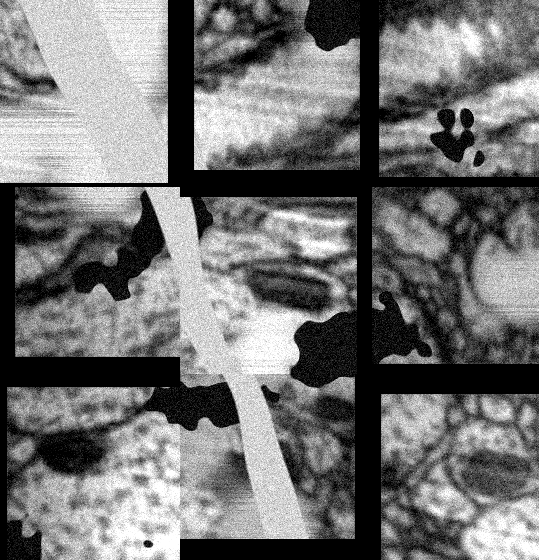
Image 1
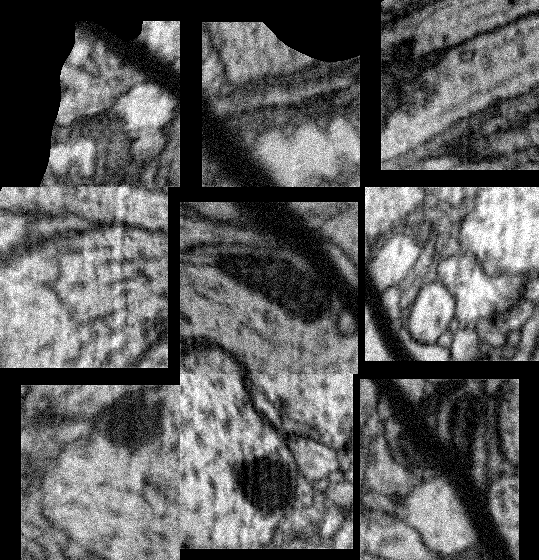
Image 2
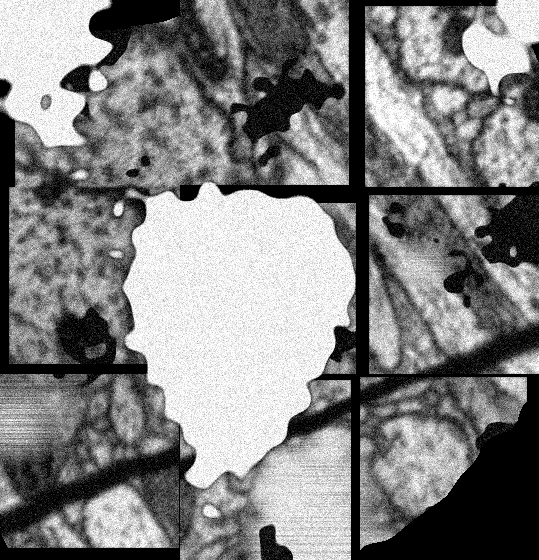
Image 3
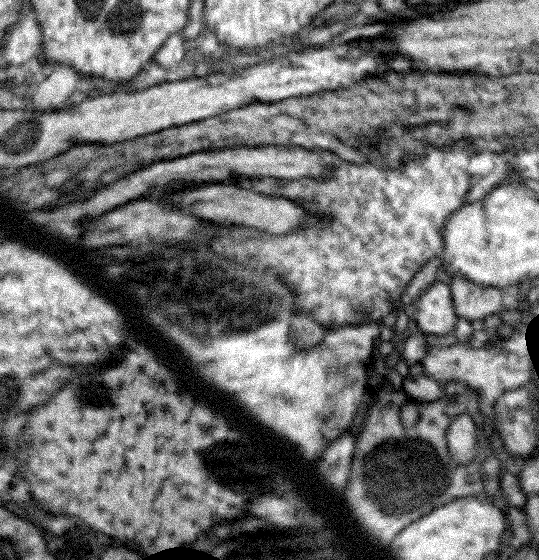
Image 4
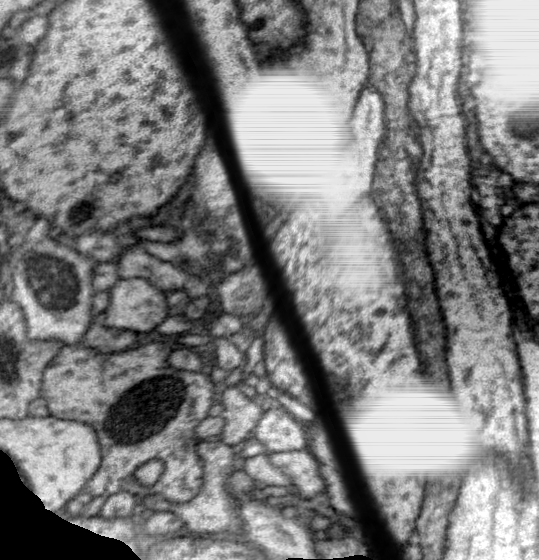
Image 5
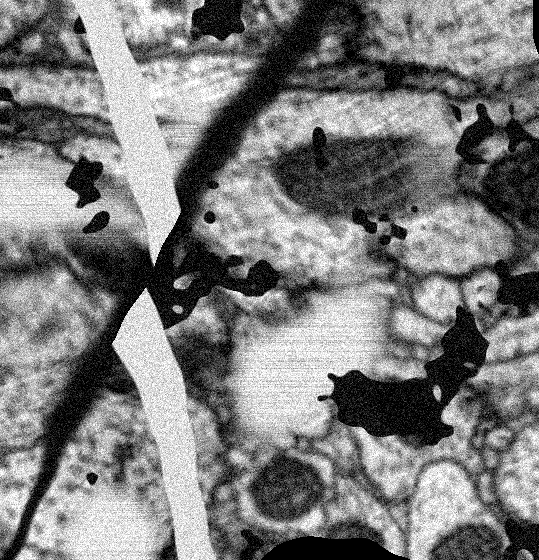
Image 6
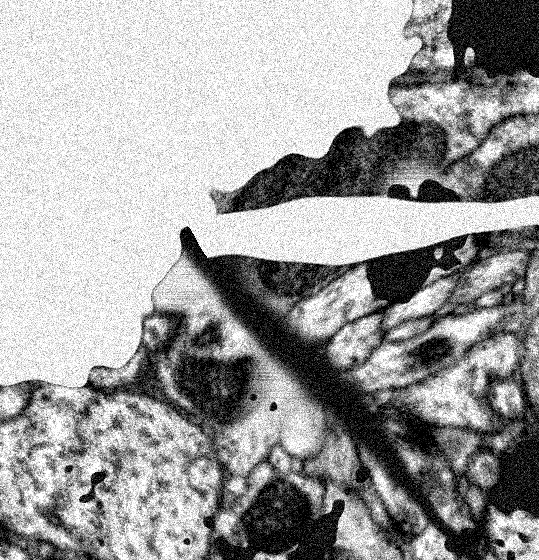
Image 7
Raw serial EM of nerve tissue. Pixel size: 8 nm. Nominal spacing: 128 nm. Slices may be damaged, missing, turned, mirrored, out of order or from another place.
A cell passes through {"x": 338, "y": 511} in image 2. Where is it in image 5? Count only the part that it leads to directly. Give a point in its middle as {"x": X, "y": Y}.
{"x": 165, "y": 407}

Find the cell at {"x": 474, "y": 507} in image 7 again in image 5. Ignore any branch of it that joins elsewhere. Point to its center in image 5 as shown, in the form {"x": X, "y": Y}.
{"x": 93, "y": 509}

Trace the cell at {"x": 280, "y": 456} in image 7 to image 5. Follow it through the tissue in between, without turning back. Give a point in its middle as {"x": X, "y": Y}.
{"x": 104, "y": 277}

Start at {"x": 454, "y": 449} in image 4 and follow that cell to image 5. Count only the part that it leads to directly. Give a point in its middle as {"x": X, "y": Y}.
{"x": 150, "y": 475}

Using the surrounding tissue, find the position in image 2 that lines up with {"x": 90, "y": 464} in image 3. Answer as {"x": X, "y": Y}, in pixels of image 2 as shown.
{"x": 333, "y": 507}

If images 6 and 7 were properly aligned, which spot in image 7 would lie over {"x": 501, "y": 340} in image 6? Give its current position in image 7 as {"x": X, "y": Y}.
{"x": 444, "y": 342}

